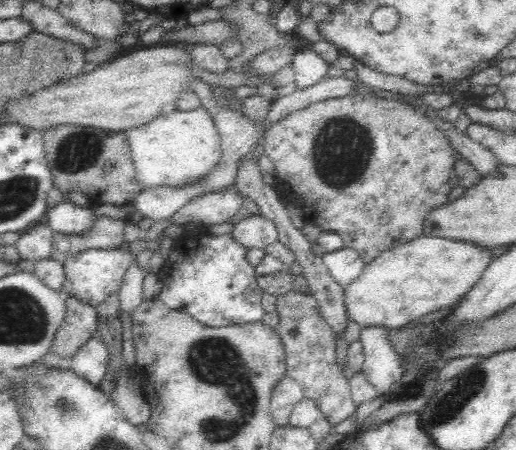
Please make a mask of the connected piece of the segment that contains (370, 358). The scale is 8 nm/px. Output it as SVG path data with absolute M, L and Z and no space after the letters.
M370 325L359 332L364 355L361 371L378 393L388 395L402 381L401 355L390 342L391 329Z

